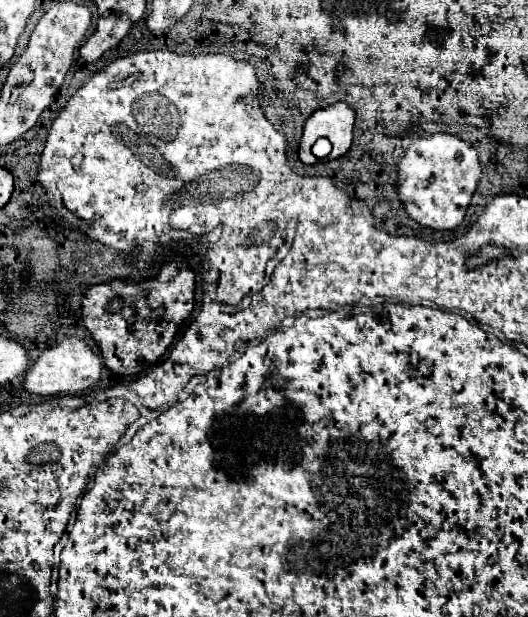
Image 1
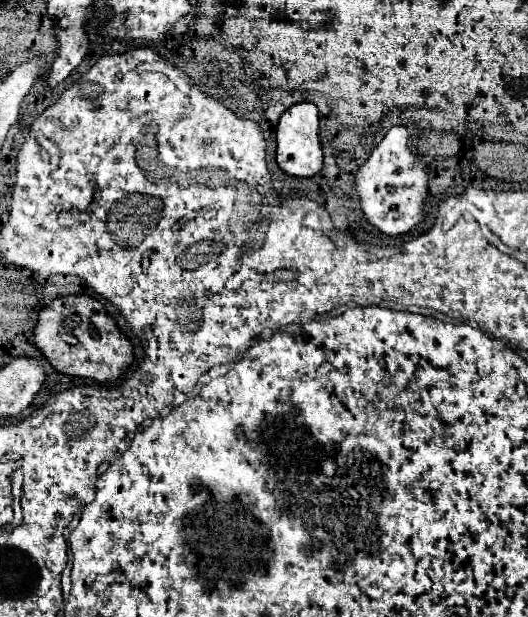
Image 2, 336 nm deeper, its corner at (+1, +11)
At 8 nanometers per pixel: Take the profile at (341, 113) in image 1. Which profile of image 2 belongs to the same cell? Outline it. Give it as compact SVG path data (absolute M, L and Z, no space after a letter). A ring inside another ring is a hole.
M297 103L287 109L277 125L277 165L283 173L293 177L313 177L321 171L323 151L319 145L319 115L313 103Z

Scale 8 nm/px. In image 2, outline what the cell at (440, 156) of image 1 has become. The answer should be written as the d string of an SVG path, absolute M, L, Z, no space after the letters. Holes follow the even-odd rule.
M403 125L389 129L389 133L383 137L383 141L371 151L369 159L355 173L355 193L359 195L361 211L367 217L367 221L385 235L399 235L399 233L413 229L421 221L421 209L423 209L423 201L427 197L427 181L429 181L427 167L421 161L421 157L417 157L409 151L407 139L409 139L409 133Z

